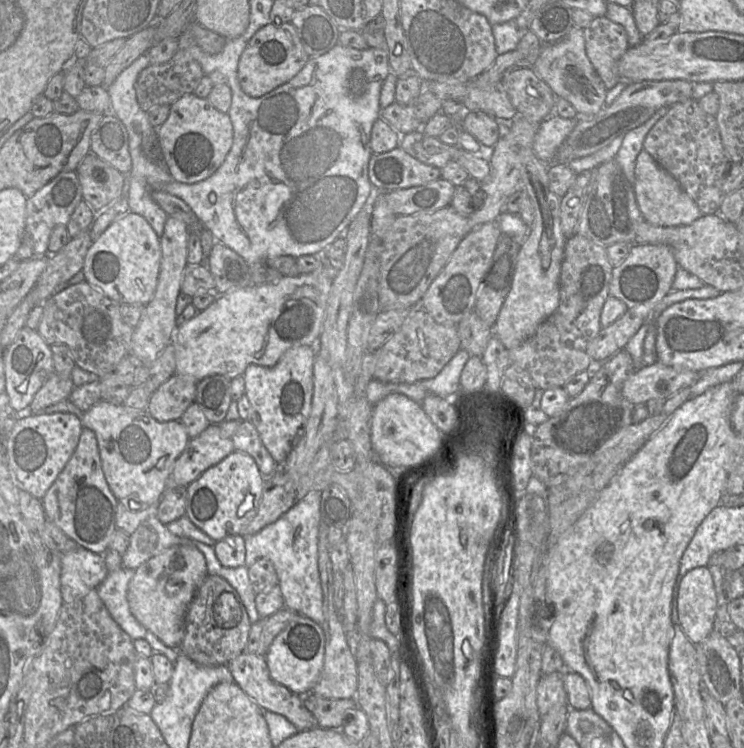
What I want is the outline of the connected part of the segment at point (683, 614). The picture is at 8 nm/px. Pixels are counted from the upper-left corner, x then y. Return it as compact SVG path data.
M707 566L688 571L680 582L678 592L679 624L694 644L706 639L714 629L717 595Z

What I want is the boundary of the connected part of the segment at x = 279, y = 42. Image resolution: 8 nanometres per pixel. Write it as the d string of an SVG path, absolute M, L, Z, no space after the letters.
M291 22L281 25L269 23L252 36L240 56L238 63L240 87L250 97L262 97L295 77L309 59Z

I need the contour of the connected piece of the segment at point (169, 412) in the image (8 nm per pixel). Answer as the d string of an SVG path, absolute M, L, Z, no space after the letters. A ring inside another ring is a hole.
M174 374L153 392L147 411L159 422L180 420L187 408L195 402L197 383L198 380L193 376Z

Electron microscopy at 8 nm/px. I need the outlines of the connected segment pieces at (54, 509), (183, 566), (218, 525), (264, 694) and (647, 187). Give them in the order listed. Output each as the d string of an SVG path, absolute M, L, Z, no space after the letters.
M83 428L78 445L64 469L41 499L45 515L78 546L102 554L109 549L116 526L118 500L105 479L95 433Z
M172 546L151 557L135 570L127 592L130 611L163 644L178 649L185 633L188 607L207 575L206 560L196 547Z
M233 451L222 461L204 471L196 480L187 486L186 516L191 522L211 537L215 542L227 536L243 535L243 530L255 516L258 506L253 506L245 513L245 495L253 495L253 502L260 501L265 477L249 454Z
M244 653L229 661L227 667L236 684L262 709L284 716L298 731L319 727L312 713L304 706L303 696L291 692L270 676L265 656Z
M644 149L636 159L634 191L645 221L652 225L663 227L689 225L702 216L697 204L679 182Z

